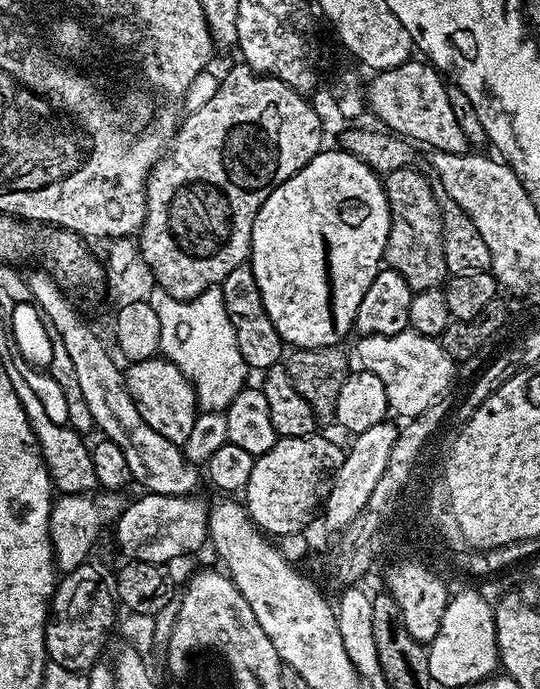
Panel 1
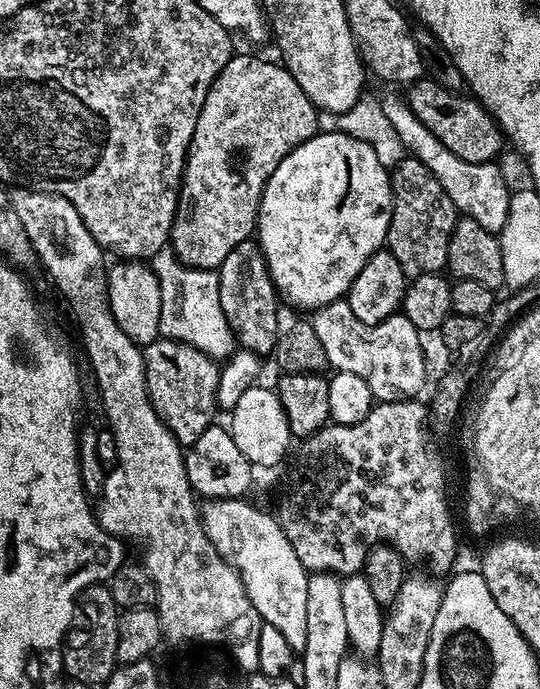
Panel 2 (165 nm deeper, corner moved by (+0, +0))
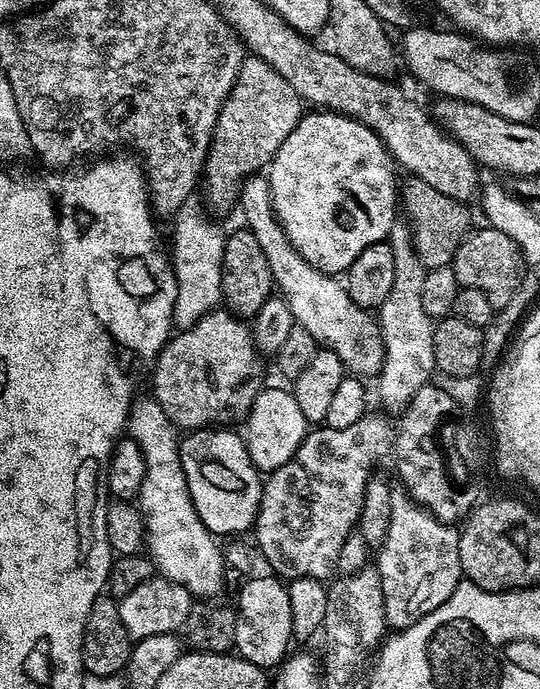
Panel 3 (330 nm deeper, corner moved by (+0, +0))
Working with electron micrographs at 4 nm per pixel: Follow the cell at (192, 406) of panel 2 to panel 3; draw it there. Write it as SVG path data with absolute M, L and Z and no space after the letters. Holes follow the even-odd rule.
M213 310L193 328L177 331L165 344L154 361L151 395L162 406L168 423L177 429L232 426L235 420L248 419L252 403L265 387L260 361L251 327L227 310Z

